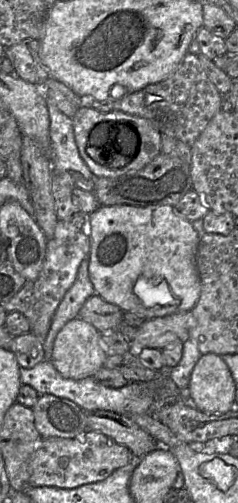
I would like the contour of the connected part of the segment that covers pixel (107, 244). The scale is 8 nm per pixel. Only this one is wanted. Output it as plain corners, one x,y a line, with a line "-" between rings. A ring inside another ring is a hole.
112,205
101,206
91,215
91,235
90,235
90,264
89,276
95,288
96,294
101,296
107,302
117,305
124,312
132,312
145,320
156,317
164,317
175,312
192,311
199,301
201,295
201,279
197,268
197,250
200,242
198,232
194,229
191,221
187,220
179,214
175,207
171,205
161,206
128,206
128,205
-
139,278
148,279
148,285
143,284
139,289
138,296
134,293
134,286

